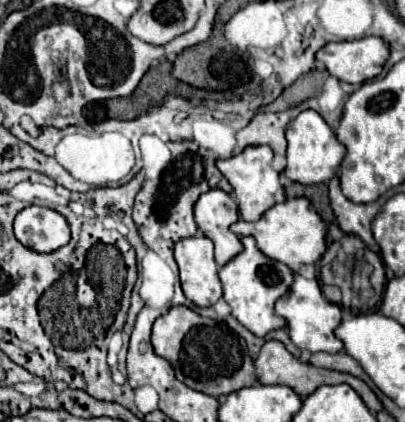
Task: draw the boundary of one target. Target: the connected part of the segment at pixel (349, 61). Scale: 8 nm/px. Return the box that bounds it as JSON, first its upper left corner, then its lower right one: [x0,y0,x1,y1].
[317,36,389,84]

